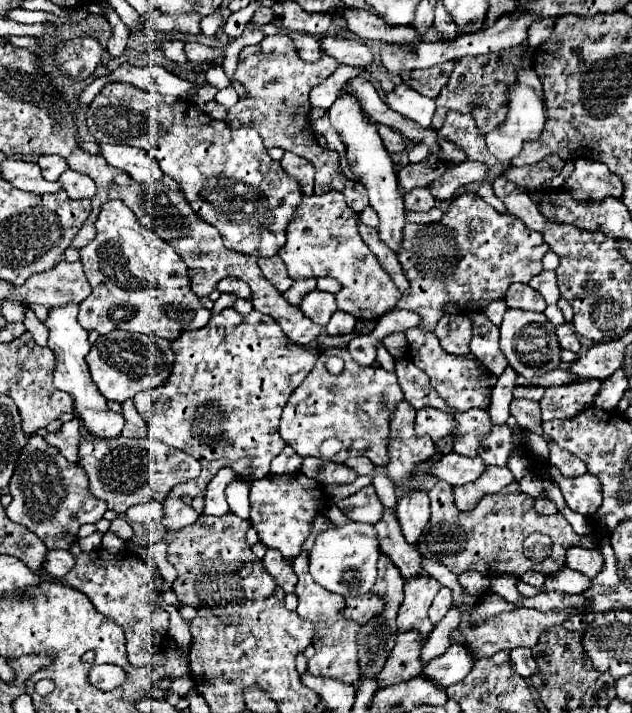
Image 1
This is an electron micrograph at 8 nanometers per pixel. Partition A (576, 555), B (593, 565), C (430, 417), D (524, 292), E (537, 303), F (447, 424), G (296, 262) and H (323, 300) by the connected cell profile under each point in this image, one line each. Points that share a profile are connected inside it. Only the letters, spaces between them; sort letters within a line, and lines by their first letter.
A B
C F
D E
G
H

